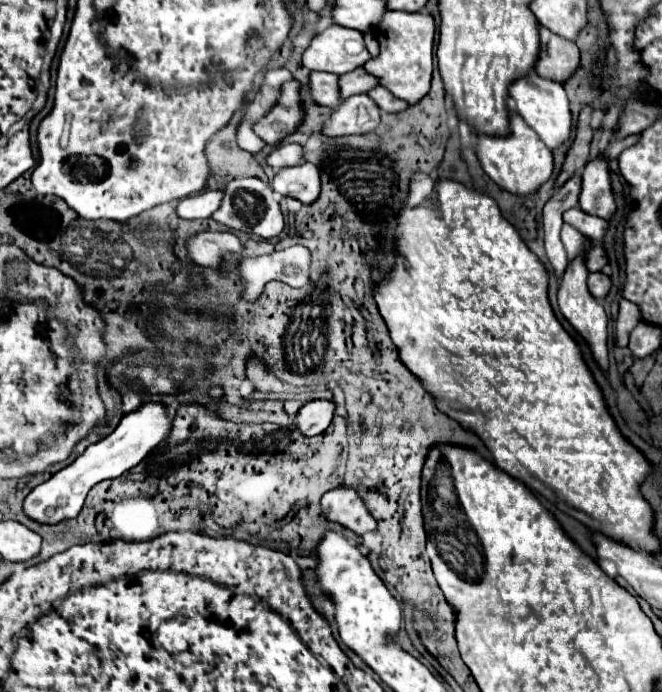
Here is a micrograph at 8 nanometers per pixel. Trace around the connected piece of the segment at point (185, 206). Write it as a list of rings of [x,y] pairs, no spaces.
[[[204,191],[182,199],[176,205],[176,215],[180,219],[208,219],[222,199],[222,191]]]

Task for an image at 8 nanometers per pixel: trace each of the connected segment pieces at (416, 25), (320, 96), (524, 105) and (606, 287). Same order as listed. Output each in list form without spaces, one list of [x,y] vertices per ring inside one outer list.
[[[386,11],[386,15],[382,15],[380,25],[376,25],[374,29],[374,35],[380,43],[380,53],[378,57],[372,57],[362,65],[364,71],[374,75],[378,79],[378,85],[386,87],[394,97],[406,101],[408,105],[416,105],[430,91],[432,69],[434,69],[434,65],[430,65],[434,33],[436,23],[428,11],[418,13]]]
[[[320,71],[310,73],[310,95],[312,103],[336,109],[342,103],[342,99],[338,99],[338,75]]]
[[[530,71],[528,75],[516,79],[516,83],[510,85],[510,97],[514,99],[516,113],[522,115],[522,119],[538,133],[538,137],[546,143],[546,147],[556,149],[562,145],[572,131],[572,115],[568,107],[568,97],[564,93],[562,83],[556,83],[552,79],[540,77],[536,71]]]
[[[590,273],[588,275],[588,291],[596,299],[604,299],[606,293],[610,291],[610,277],[606,277],[604,273]]]

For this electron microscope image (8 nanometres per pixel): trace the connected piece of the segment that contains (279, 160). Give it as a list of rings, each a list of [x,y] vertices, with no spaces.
[[[280,143],[278,147],[272,149],[272,153],[266,157],[266,163],[272,169],[280,169],[280,167],[292,167],[298,165],[302,159],[302,147],[294,145],[294,143]]]

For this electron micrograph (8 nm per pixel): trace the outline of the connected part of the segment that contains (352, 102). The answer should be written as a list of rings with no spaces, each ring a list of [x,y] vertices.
[[[354,95],[330,115],[330,121],[324,123],[320,133],[326,137],[366,133],[372,131],[372,127],[378,127],[378,123],[380,111],[374,101],[368,95]]]

